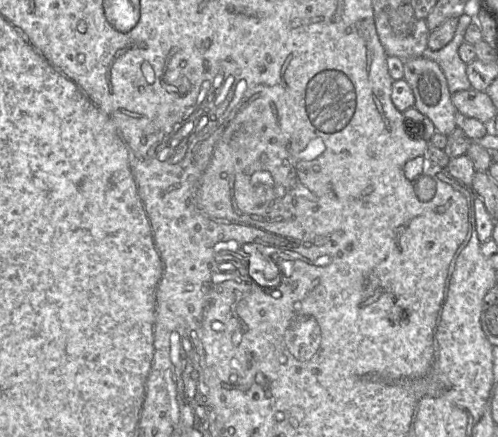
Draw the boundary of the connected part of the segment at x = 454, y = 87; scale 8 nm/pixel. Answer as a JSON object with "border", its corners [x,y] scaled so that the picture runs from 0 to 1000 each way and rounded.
{"border":[[[930,30],[918,41],[918,59],[908,92],[882,114],[855,110],[849,130],[876,142],[890,162],[900,204],[906,215],[946,201],[946,190],[936,169],[934,144],[920,124],[922,105],[932,96],[932,78],[948,50],[942,30]]]}

